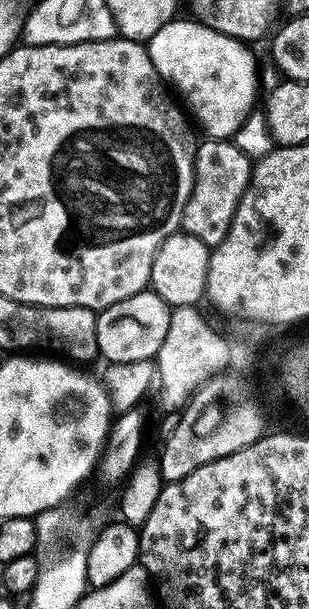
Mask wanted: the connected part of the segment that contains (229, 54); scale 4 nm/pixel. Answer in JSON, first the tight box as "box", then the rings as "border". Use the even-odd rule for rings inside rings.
{"box":[145,22,255,139],"border":[[[179,22],[167,23],[147,40],[145,46],[149,57],[157,73],[163,80],[169,81],[177,95],[179,90],[178,98],[185,104],[194,122],[203,123],[202,134],[213,139],[231,139],[247,122],[247,116],[254,108],[251,107],[255,103],[252,48],[240,40],[217,33],[202,22]]]}

